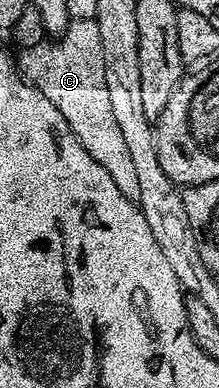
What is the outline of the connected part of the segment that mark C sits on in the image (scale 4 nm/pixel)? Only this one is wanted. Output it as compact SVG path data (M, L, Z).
M72 20L61 37L21 49L16 61L17 71L61 111L75 137L89 150L90 156L105 167L110 178L117 183L118 190L138 201L139 181L135 165L127 152L126 141L115 121L110 94L107 93L102 36L96 20Z

